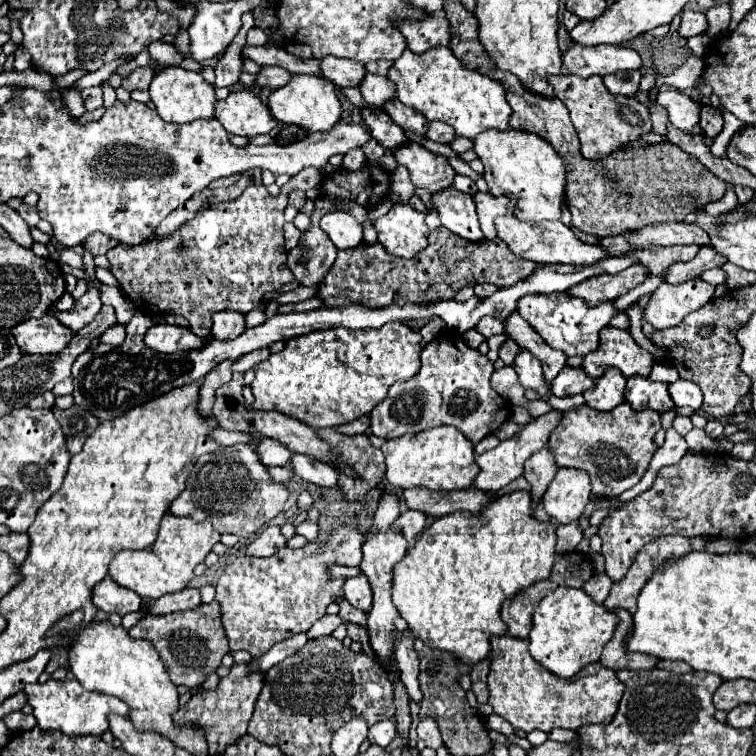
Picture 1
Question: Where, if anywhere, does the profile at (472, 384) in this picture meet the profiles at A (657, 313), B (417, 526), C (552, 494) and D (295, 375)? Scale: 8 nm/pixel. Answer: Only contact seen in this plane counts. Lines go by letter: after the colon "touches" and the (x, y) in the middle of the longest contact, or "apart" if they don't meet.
A: apart
B: apart
C: apart
D: touches (399, 380)

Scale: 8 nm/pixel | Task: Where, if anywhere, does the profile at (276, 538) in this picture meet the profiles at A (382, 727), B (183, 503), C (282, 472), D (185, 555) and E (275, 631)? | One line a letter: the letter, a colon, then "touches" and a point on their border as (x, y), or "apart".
A: apart
B: touches (259, 531)
C: apart
D: apart
E: touches (264, 556)

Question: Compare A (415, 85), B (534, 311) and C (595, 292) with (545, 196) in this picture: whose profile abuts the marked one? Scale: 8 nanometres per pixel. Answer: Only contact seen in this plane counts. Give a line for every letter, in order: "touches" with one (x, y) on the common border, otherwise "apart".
A: touches (490, 128)
B: apart
C: apart

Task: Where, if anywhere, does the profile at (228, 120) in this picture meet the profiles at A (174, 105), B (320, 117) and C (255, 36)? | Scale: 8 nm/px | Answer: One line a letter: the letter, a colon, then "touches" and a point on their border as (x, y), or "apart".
A: touches (214, 108)
B: touches (271, 114)
C: apart

